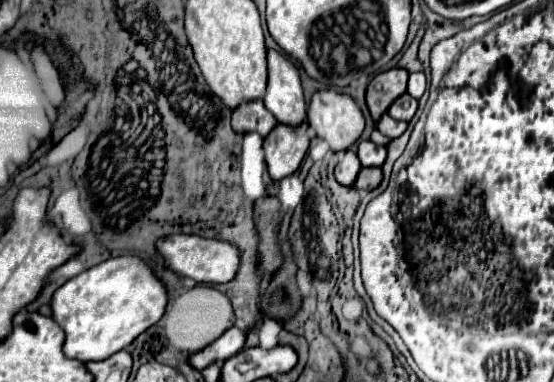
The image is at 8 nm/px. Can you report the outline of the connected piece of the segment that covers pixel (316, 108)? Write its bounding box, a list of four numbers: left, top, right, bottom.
[308,89,364,151]

